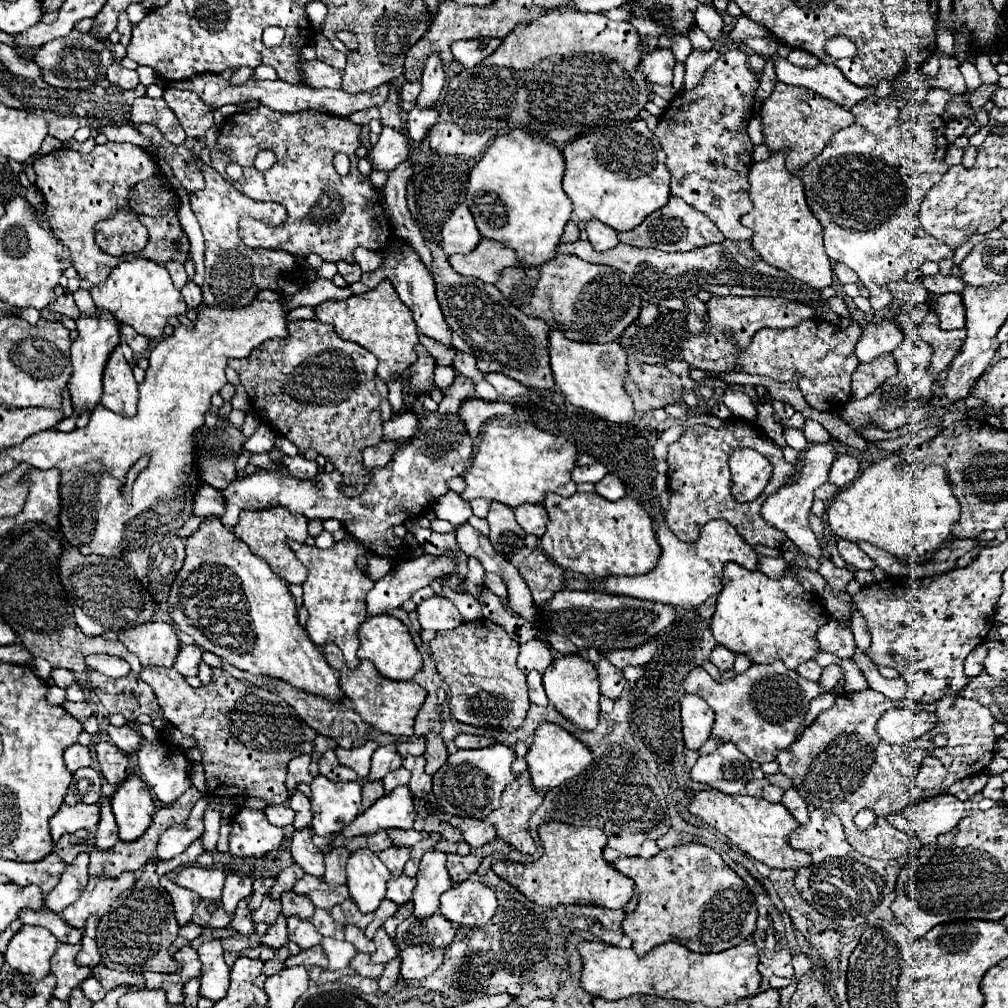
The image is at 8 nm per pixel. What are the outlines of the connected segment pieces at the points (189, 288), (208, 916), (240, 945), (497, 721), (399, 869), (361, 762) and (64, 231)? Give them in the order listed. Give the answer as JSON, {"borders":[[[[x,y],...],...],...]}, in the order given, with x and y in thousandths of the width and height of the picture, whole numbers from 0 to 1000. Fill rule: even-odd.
{"borders":[[[[188,278],[188,280],[180,286],[180,294],[182,294],[182,298],[186,298],[186,304],[188,304],[188,306],[195,306],[195,304],[201,300],[201,296],[199,296],[199,286],[197,286],[191,278]]],[[[199,893],[189,915],[199,917],[201,921],[223,921],[227,919],[229,909],[221,905],[221,897],[217,897],[217,893]]],[[[255,917],[253,925],[251,925],[249,929],[237,929],[237,925],[235,925],[235,927],[227,929],[227,931],[221,931],[219,935],[221,935],[221,940],[223,940],[225,944],[239,944],[239,942],[243,942],[243,940],[253,940],[253,938],[257,938],[257,937],[259,937],[259,929],[261,929],[263,925],[265,925],[265,917]]],[[[487,615],[459,617],[447,627],[436,627],[428,635],[428,651],[434,657],[434,667],[447,685],[445,704],[455,716],[469,720],[495,722],[507,726],[519,720],[525,690],[523,690],[523,671],[513,661],[515,639]]],[[[382,841],[380,845],[376,845],[378,855],[386,861],[386,865],[390,869],[398,869],[400,867],[400,859],[406,853],[406,841]]],[[[366,734],[364,738],[356,740],[356,742],[348,742],[348,744],[342,744],[342,742],[332,742],[334,746],[334,754],[340,758],[340,760],[346,760],[350,762],[356,772],[362,772],[366,768],[366,760],[368,760],[368,750],[370,746],[376,742],[376,738],[372,738],[370,734]]],[[[106,141],[102,145],[94,145],[88,153],[78,153],[68,147],[55,149],[37,159],[33,169],[37,173],[37,187],[45,196],[53,232],[70,248],[72,264],[78,274],[94,284],[100,282],[106,278],[110,266],[120,260],[120,256],[104,252],[94,242],[94,222],[110,216],[116,208],[126,206],[130,187],[136,181],[150,177],[156,171],[156,163],[142,147],[134,143]]]]}

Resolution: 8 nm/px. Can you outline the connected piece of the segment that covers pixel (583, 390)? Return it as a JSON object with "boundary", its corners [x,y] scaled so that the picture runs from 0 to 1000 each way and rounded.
{"boundary":[[[547,325],[545,355],[551,381],[557,385],[557,389],[568,403],[584,407],[606,421],[628,419],[630,415],[628,399],[618,387],[618,373],[622,369],[622,351],[612,339],[600,339],[600,341],[568,339],[559,333],[559,327]]]}

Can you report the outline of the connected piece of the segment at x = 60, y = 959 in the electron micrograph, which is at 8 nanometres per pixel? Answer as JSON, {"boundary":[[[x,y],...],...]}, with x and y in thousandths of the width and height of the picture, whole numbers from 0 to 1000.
{"boundary":[[[59,937],[57,944],[51,950],[51,964],[57,968],[57,980],[53,986],[59,992],[66,992],[70,988],[70,982],[90,968],[90,960],[74,956],[78,940],[80,937]]]}

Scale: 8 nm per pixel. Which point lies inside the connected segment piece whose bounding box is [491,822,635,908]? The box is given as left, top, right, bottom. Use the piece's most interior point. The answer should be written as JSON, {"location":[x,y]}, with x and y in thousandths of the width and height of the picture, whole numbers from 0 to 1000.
{"location":[567,863]}

